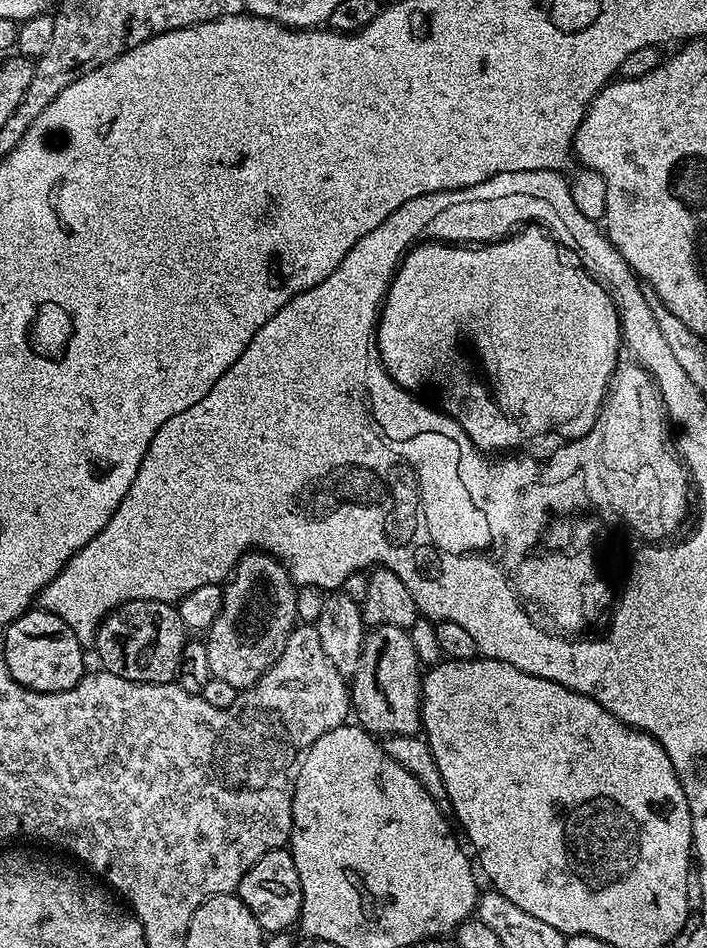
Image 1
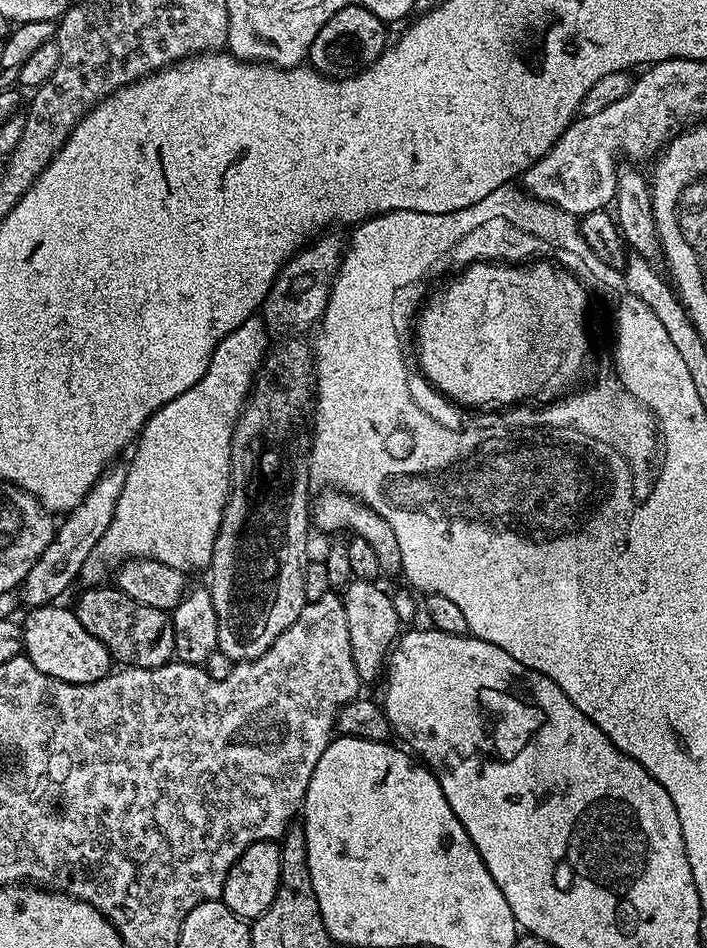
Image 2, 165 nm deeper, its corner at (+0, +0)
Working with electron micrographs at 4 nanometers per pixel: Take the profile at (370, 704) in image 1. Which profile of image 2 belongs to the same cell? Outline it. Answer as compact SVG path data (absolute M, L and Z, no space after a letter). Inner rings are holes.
M353 579L342 592L346 626L350 629L350 654L354 654L354 670L358 670L364 686L385 671L389 651L402 632L402 622L395 613L391 595L384 593L380 586L371 580Z

